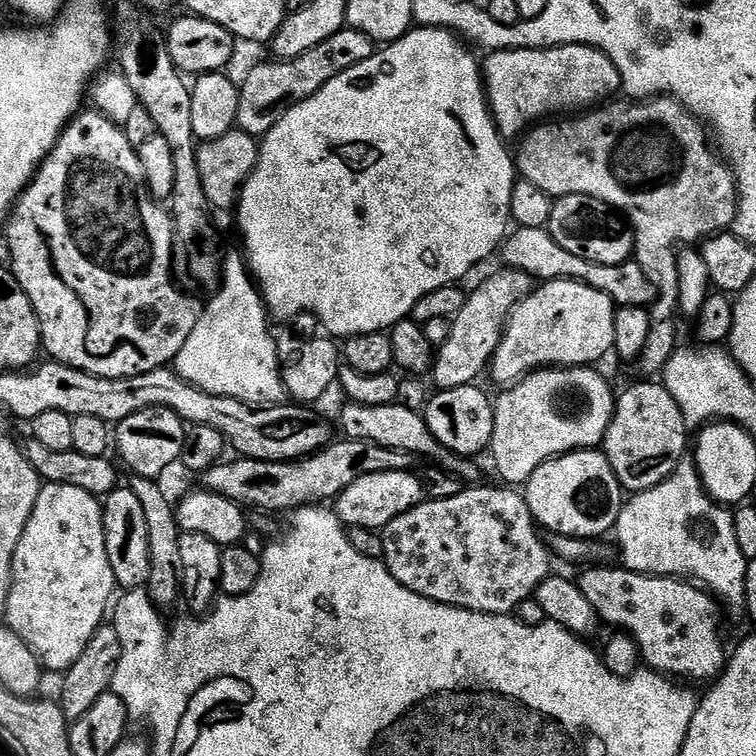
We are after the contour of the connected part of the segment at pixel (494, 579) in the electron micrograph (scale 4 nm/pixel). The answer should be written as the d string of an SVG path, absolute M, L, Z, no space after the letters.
M468 486L464 491L454 494L454 498L442 498L441 500L425 499L416 507L406 510L406 514L398 514L398 518L394 518L379 533L380 540L384 543L384 556L382 555L382 563L388 567L388 573L394 577L402 586L406 586L406 590L410 590L414 594L418 594L422 598L430 598L439 604L446 606L454 606L455 608L465 608L471 612L485 612L491 616L502 616L505 614L515 613L515 608L519 604L524 604L533 599L536 594L536 587L544 581L553 571L553 557L550 555L550 549L546 543L545 537L542 535L541 529L538 527L535 518L532 516L531 510L528 508L528 501L523 495L520 496L515 487L499 486L500 488L476 488L480 486Z

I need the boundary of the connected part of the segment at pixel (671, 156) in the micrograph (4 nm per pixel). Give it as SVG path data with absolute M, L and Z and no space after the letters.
M661 94L628 102L632 104L612 103L616 102L605 103L595 110L588 110L571 118L556 118L551 122L537 123L519 141L520 153L515 153L514 163L523 179L546 190L548 196L598 198L626 217L628 227L632 229L634 263L644 271L644 277L653 289L660 288L660 293L657 296L655 293L654 303L650 308L652 325L638 361L638 367L648 375L645 377L652 378L655 377L652 376L655 372L656 375L663 373L666 362L670 362L678 347L676 328L668 321L672 311L675 313L678 308L678 250L731 229L732 223L736 221L736 176L731 167L714 151L714 144L704 121L689 112L688 107L681 104L676 97Z

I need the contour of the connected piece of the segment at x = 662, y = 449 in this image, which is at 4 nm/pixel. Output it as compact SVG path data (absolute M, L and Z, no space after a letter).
M644 382L619 393L612 409L612 421L604 435L602 451L625 493L645 492L662 482L685 459L690 448L690 426L684 421L678 402L660 382Z

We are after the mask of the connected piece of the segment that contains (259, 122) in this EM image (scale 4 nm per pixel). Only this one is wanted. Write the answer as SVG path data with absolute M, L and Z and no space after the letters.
M345 26L326 38L326 42L318 42L314 50L306 50L306 54L298 54L293 60L269 59L269 64L256 64L244 76L244 84L239 85L238 118L236 128L239 131L257 138L263 138L276 123L289 112L295 104L310 98L330 78L350 70L350 66L358 66L358 62L366 62L377 52L377 45L366 34L356 28Z

